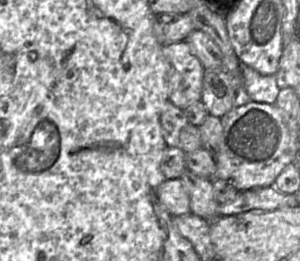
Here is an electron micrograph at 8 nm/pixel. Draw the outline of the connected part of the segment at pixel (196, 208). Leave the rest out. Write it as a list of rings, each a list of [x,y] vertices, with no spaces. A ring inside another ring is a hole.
[[[188,169],[184,171],[180,179],[190,198],[191,213],[207,221],[219,217],[217,215],[218,203],[213,195],[213,179],[201,178]]]

